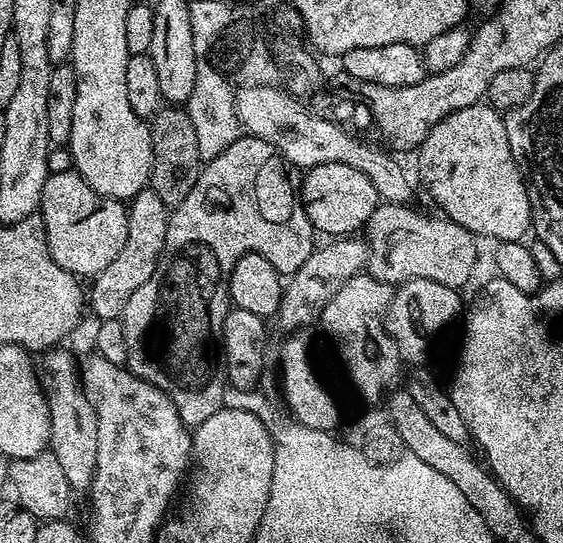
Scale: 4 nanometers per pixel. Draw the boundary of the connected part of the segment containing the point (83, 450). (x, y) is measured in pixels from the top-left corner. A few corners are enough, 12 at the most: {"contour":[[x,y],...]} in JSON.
{"contour":[[50,352],[42,392],[49,453],[71,491],[96,468],[98,412],[65,353]]}

